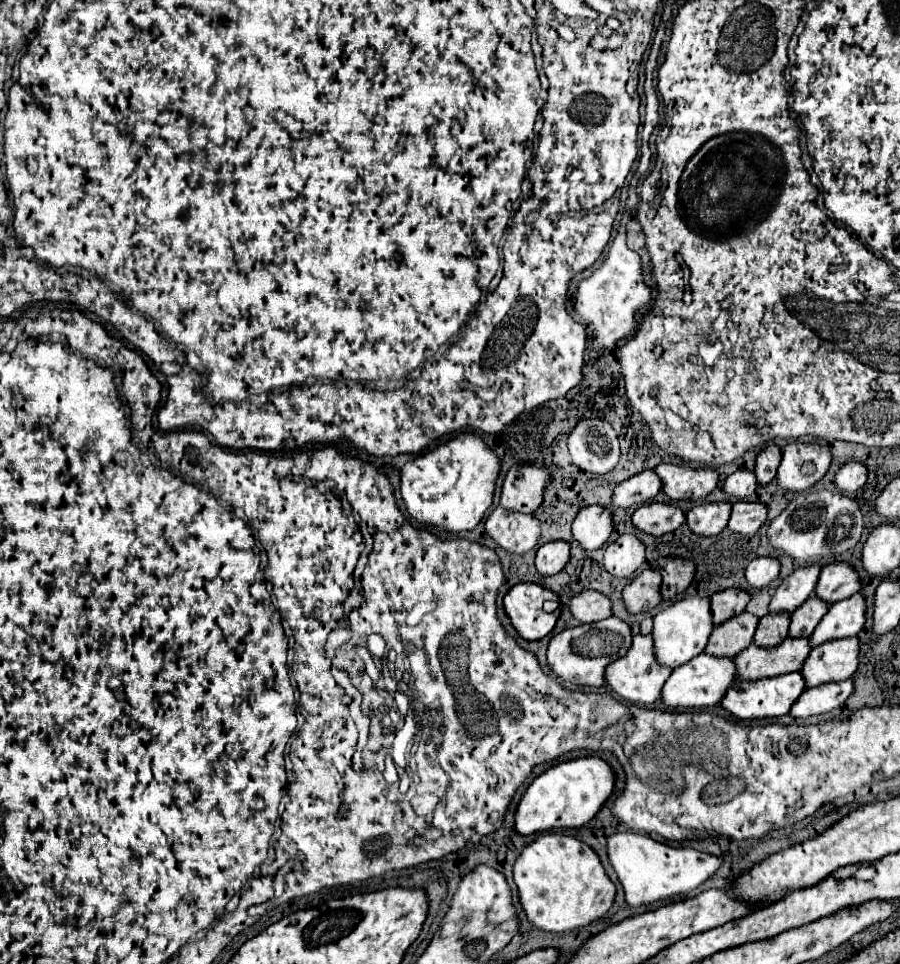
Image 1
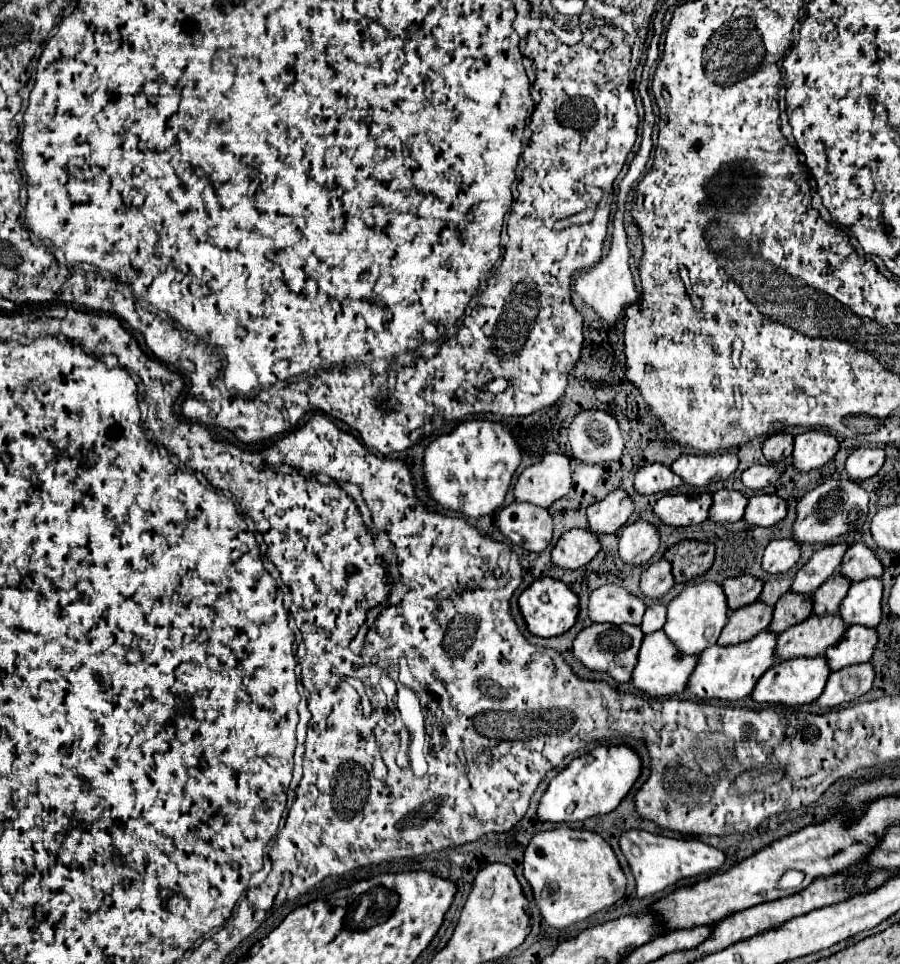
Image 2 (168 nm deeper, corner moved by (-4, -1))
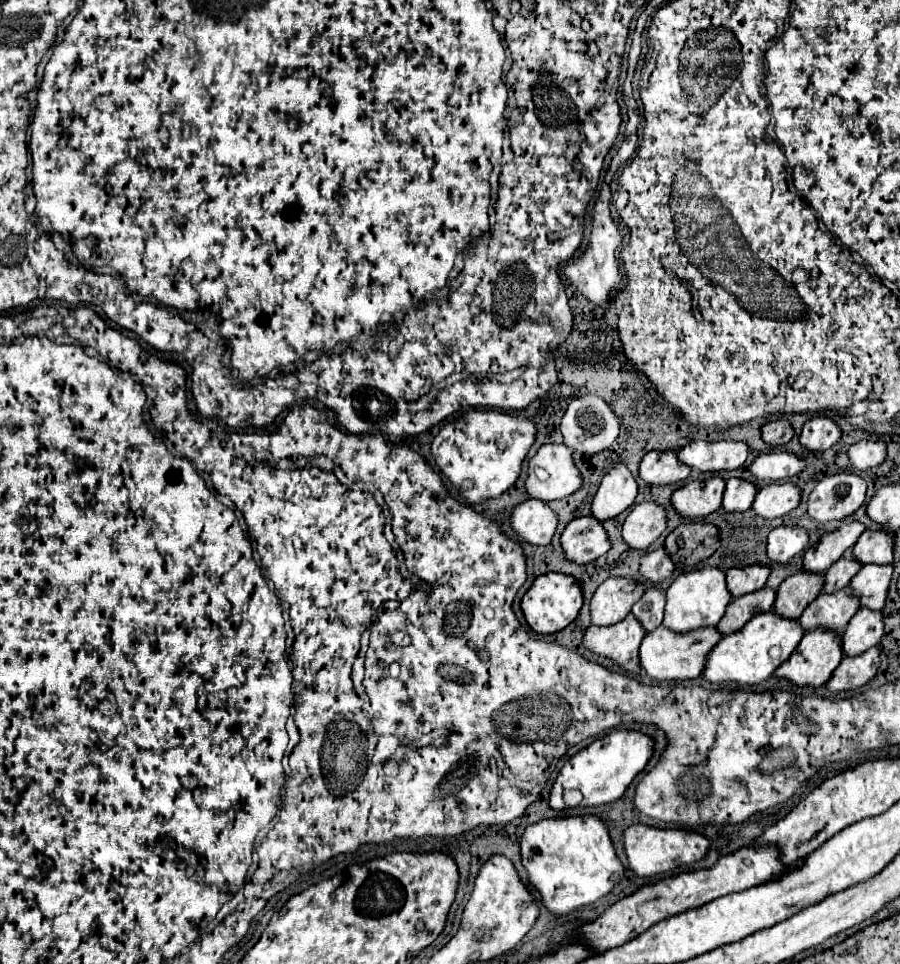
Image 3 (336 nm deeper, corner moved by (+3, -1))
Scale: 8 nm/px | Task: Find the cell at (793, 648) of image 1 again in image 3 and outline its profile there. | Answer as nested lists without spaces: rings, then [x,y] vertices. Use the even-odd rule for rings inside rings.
[[[846,590],[834,594],[820,594],[798,618],[798,624],[804,632],[810,628],[826,628],[832,632],[844,632],[850,618],[858,612],[858,600]]]

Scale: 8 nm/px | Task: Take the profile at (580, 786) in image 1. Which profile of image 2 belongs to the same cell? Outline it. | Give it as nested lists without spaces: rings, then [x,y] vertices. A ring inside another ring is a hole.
[[[627,744],[597,746],[589,754],[575,758],[561,774],[557,774],[551,780],[547,792],[539,802],[539,818],[551,822],[575,822],[575,820],[585,820],[589,816],[607,814],[615,810],[619,802],[629,794],[639,774],[641,774],[641,758],[631,746]],[[571,804],[577,804],[573,812],[569,812]]]

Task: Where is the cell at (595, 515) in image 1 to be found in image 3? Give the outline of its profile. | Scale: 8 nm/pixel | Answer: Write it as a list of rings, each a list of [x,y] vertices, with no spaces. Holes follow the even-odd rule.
[[[624,464],[612,468],[604,478],[592,502],[592,516],[600,522],[626,512],[638,494],[638,484]]]

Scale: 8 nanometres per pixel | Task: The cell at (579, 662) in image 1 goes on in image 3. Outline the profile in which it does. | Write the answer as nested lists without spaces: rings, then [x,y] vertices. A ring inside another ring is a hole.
[[[634,614],[626,616],[626,620],[614,626],[590,626],[584,634],[584,648],[616,662],[624,672],[638,674],[638,646],[646,630],[634,618]]]

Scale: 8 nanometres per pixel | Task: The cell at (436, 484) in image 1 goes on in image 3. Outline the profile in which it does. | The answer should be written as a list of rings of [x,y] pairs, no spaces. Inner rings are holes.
[[[470,410],[464,414],[462,422],[458,420],[458,426],[460,428],[456,428],[452,422],[448,422],[436,434],[432,448],[430,448],[436,466],[440,468],[442,476],[450,482],[450,486],[454,486],[460,492],[460,496],[466,504],[480,504],[484,500],[500,496],[516,482],[516,478],[520,474],[522,462],[534,442],[534,434],[536,434],[534,422],[530,418],[510,416],[510,414],[502,414],[496,410]]]

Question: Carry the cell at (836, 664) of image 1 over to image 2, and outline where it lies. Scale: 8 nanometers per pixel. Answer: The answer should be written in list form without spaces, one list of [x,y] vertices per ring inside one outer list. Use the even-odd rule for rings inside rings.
[[[855,624],[847,628],[843,638],[835,646],[827,648],[825,656],[829,660],[831,670],[835,672],[853,664],[869,662],[873,656],[875,644],[877,644],[877,630]]]

